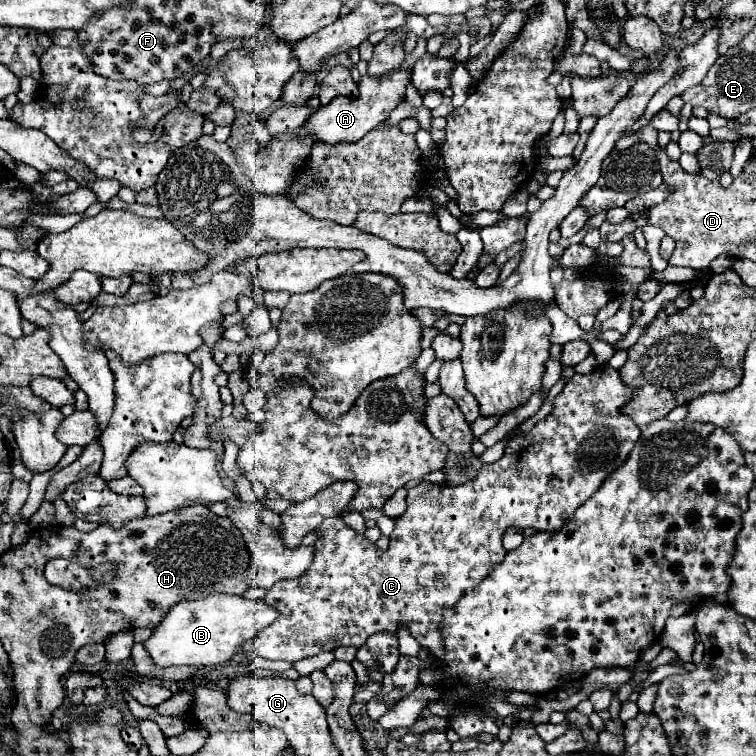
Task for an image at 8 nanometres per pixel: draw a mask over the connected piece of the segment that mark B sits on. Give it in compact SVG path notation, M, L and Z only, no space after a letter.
M210 594L202 600L184 600L166 614L154 634L144 642L158 666L220 666L238 654L244 642L278 618L278 610L264 600L248 600L236 594Z

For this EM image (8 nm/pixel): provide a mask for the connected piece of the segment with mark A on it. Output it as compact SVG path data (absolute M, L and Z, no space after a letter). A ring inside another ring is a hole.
M398 68L392 70L384 76L362 76L358 82L358 96L356 98L348 98L348 96L336 96L332 98L330 104L318 108L306 122L306 126L302 126L300 130L296 130L300 136L306 134L314 134L316 140L320 142L328 142L328 144L336 144L336 142L358 142L360 138L364 138L374 126L378 126L380 122L384 122L390 112L404 100L404 92L406 86L410 84L410 70L406 68Z

